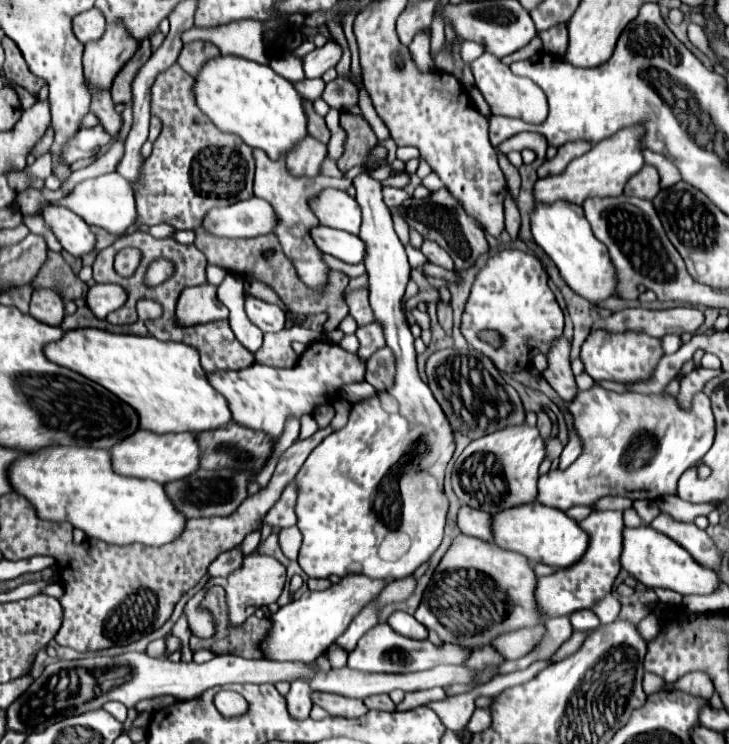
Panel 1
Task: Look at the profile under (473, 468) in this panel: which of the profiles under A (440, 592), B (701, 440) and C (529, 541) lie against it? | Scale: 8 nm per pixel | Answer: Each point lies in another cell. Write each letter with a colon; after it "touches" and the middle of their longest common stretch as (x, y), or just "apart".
A: apart
B: touches (537, 487)
C: touches (514, 506)

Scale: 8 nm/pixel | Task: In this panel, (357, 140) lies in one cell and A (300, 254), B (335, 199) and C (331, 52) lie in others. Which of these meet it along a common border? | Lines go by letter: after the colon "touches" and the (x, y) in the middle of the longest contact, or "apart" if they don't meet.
A: touches (352, 168)
B: apart
C: apart

